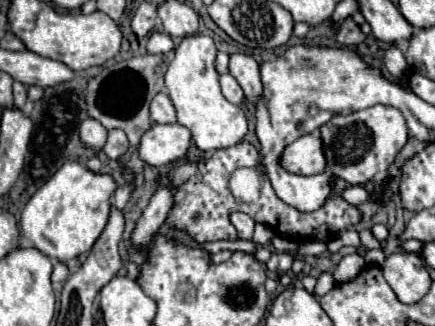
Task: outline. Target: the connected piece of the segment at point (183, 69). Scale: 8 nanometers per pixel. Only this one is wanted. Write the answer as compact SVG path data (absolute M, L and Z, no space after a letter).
M186 36L180 42L166 72L166 90L178 112L178 124L192 132L192 140L200 150L222 150L242 142L248 130L248 120L242 108L230 104L220 90L220 74L216 72L216 46L210 36Z

